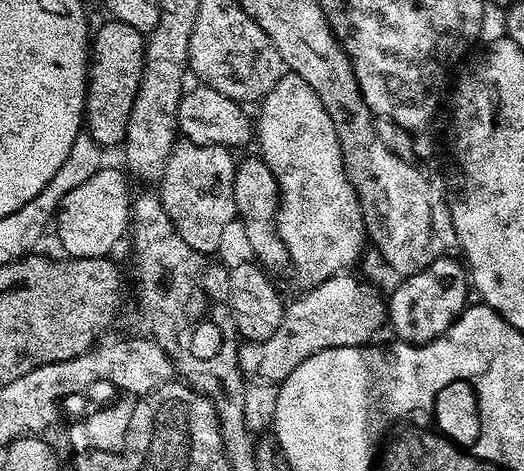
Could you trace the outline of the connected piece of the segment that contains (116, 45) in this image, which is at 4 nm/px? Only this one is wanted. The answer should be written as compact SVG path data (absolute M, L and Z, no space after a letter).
M112 19L106 20L106 22L106 25L99 26L97 34L94 32L91 37L91 52L87 62L87 80L85 83L85 115L83 118L84 128L91 135L91 139L95 139L95 143L102 147L108 147L108 145L120 146L124 142L125 132L127 131L127 119L131 119L131 106L135 103L135 95L139 91L139 79L143 75L146 43L146 38L139 31L135 31L135 27L127 27L127 23Z

